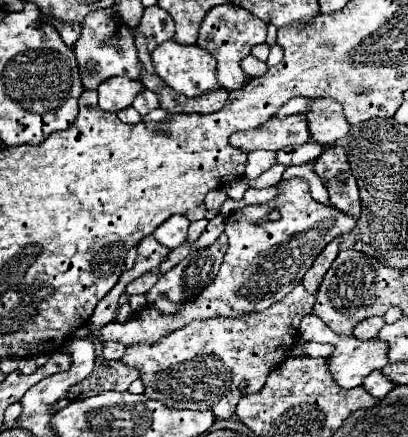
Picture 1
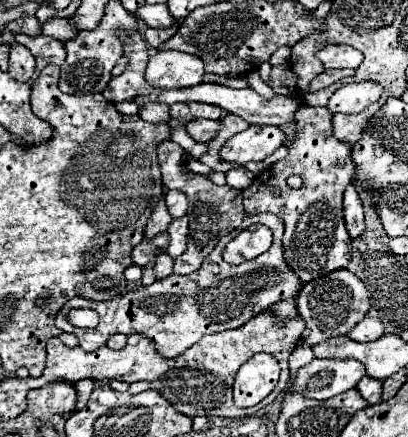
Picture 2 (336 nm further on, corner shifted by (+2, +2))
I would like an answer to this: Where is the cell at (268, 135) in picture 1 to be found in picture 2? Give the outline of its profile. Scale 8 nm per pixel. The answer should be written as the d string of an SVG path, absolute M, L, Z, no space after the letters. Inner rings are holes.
M250 125L246 131L236 133L222 145L220 157L224 161L236 161L236 163L262 161L278 147L282 147L286 139L288 135L280 127Z

